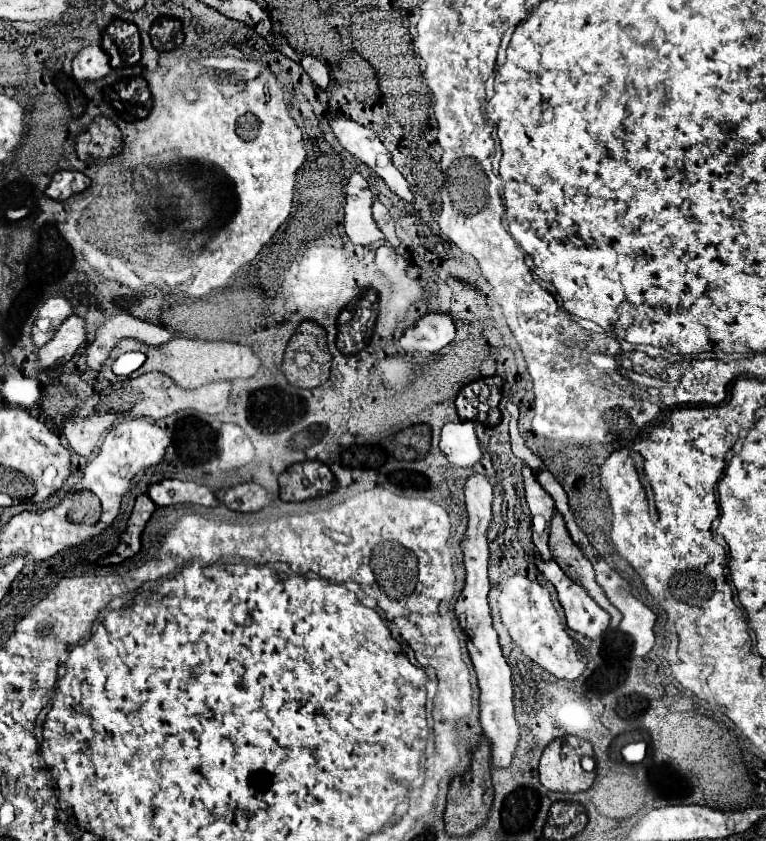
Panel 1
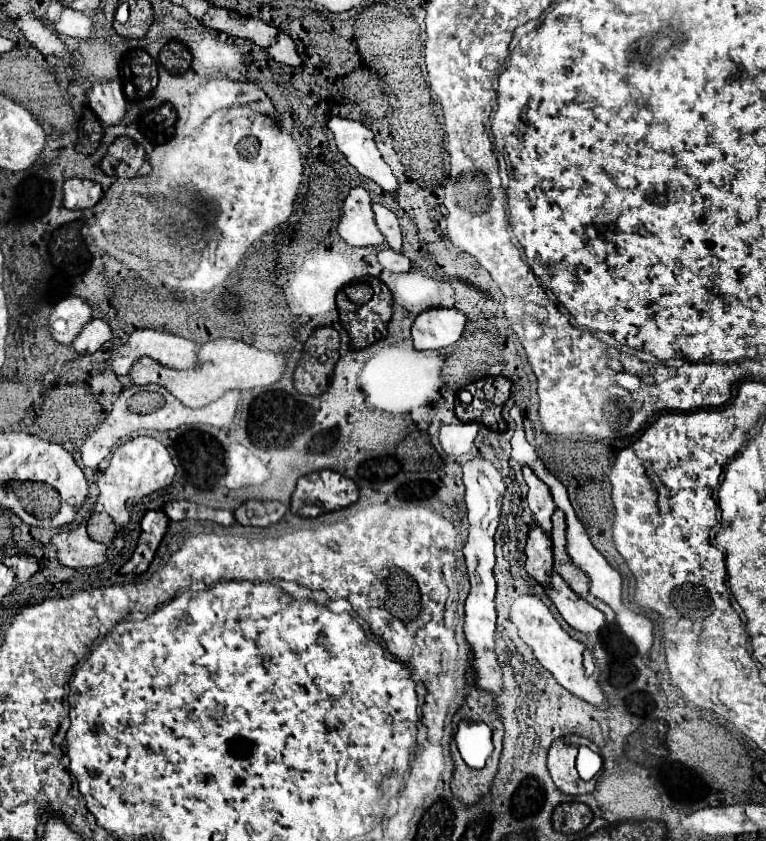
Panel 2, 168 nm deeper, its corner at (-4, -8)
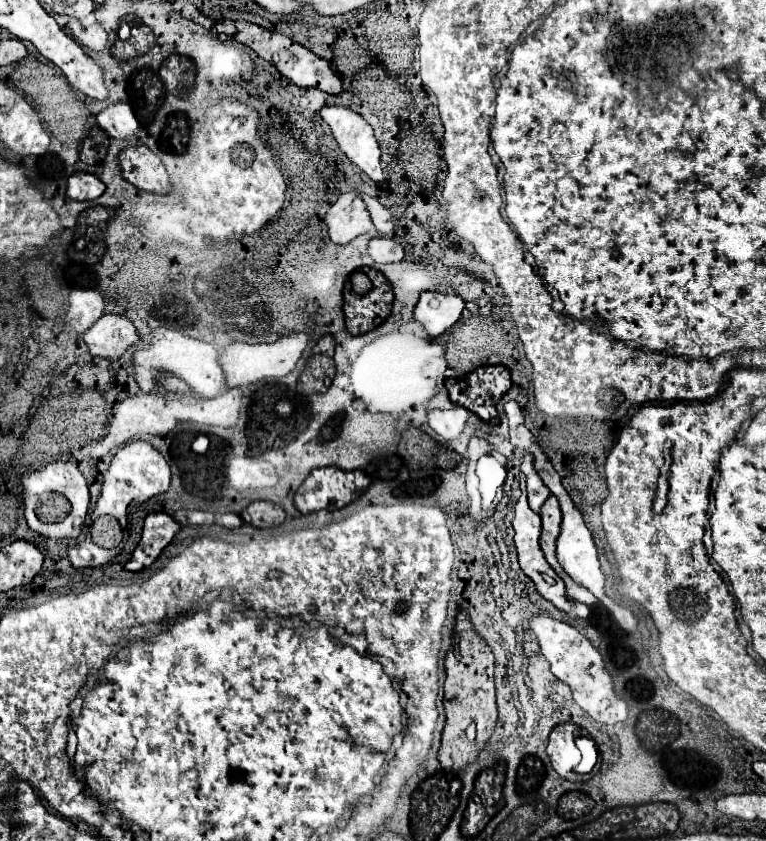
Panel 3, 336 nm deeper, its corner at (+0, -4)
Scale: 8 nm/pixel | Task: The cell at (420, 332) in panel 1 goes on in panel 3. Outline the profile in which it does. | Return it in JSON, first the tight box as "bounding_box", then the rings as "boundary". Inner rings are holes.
{"bounding_box":[413,291,465,339],"boundary":[[[425,291],[421,293],[421,299],[413,311],[413,319],[423,325],[425,333],[431,339],[435,339],[459,321],[463,307],[465,303],[459,295]]]}

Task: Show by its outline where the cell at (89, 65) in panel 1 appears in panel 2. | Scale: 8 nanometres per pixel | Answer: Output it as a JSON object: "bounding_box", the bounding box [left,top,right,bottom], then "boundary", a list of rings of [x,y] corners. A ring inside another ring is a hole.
{"bounding_box":[89,81,127,125],"boundary":[[[119,81],[95,83],[89,93],[89,107],[105,125],[119,125],[127,113],[127,99]]]}

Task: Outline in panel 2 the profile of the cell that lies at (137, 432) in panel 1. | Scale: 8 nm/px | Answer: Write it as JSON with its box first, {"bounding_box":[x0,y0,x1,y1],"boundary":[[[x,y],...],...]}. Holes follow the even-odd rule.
{"bounding_box":[95,437,175,527],"boundary":[[[135,437],[123,445],[119,445],[109,461],[109,467],[99,477],[99,499],[95,503],[95,511],[103,511],[115,519],[119,527],[129,523],[133,503],[141,501],[153,491],[167,487],[173,481],[175,465],[169,457],[169,451],[163,443],[155,441],[153,437]]]}

